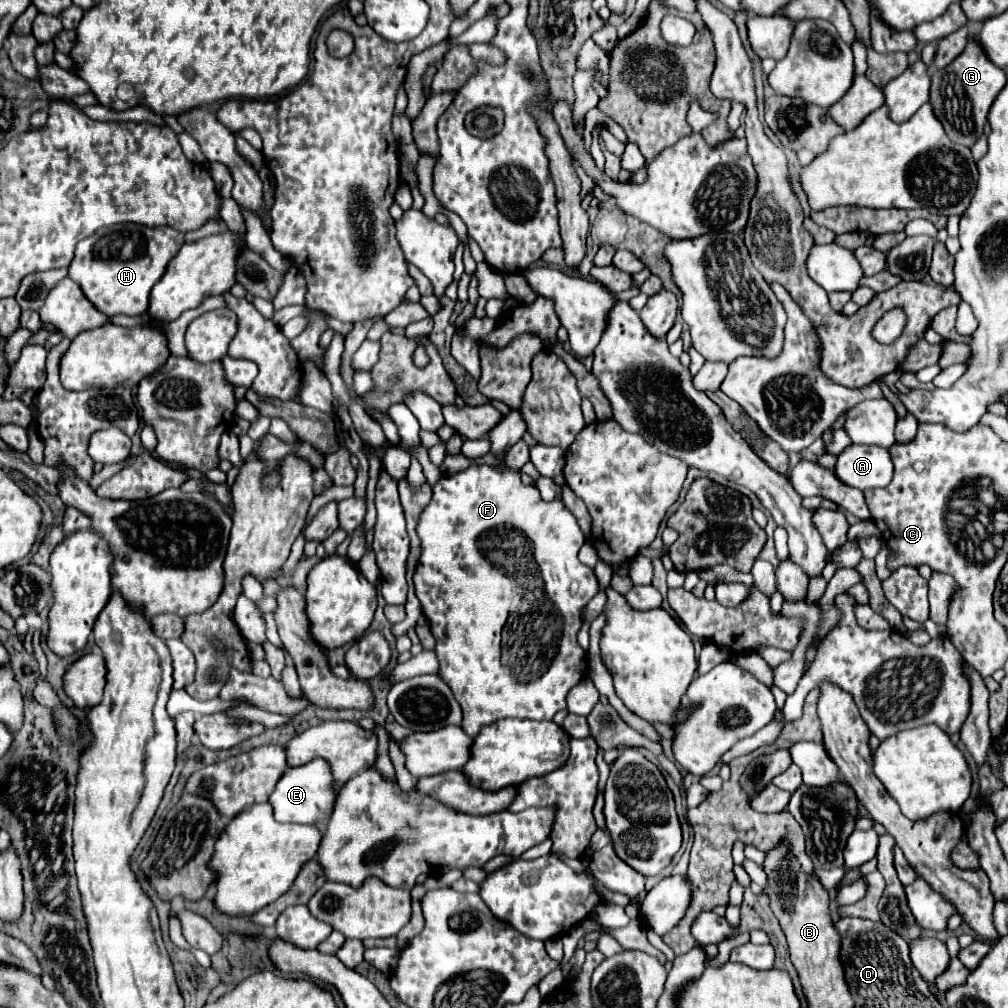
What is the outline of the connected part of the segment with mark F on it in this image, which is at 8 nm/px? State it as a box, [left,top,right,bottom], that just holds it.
[414,466,598,738]

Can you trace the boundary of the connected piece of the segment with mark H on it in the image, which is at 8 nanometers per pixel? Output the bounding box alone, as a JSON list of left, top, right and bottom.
[70,224,184,316]

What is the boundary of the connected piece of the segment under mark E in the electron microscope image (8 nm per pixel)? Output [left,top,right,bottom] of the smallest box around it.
[270,760,334,824]

